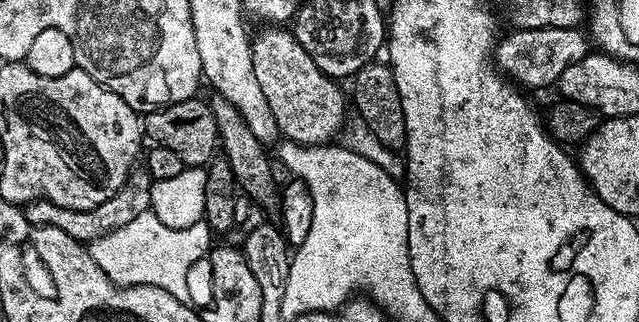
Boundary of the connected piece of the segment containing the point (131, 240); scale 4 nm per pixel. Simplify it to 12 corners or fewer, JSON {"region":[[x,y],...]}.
{"region":[[150,210],[88,245],[113,284],[188,301],[208,257],[204,219],[163,226]]}

